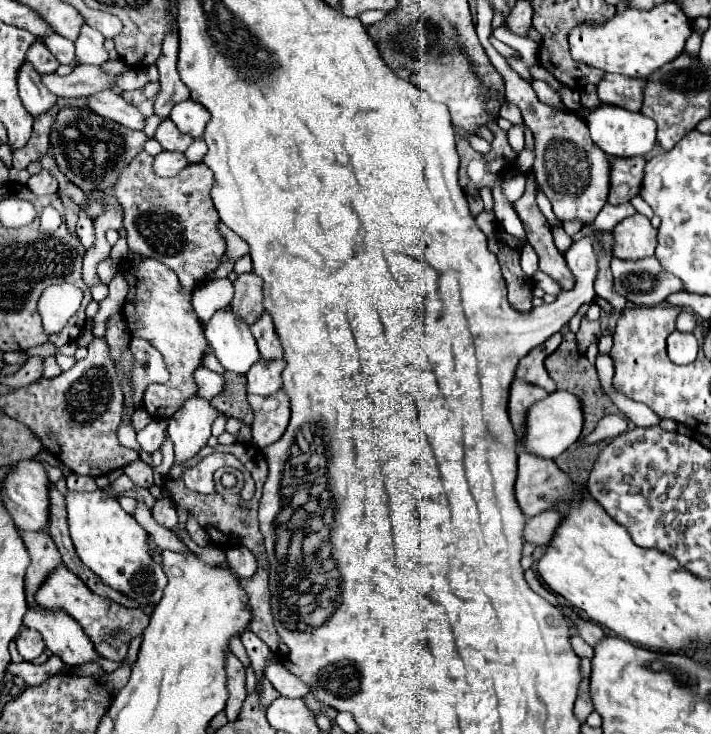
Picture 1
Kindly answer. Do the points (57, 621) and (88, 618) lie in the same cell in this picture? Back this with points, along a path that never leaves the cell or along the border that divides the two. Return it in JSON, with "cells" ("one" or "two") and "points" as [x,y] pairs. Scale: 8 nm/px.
{"cells":"two","points":[[37,606],[39,608],[61,609],[67,612],[71,618],[74,618],[79,623],[82,631],[89,636],[99,656],[109,660],[124,661]]}

